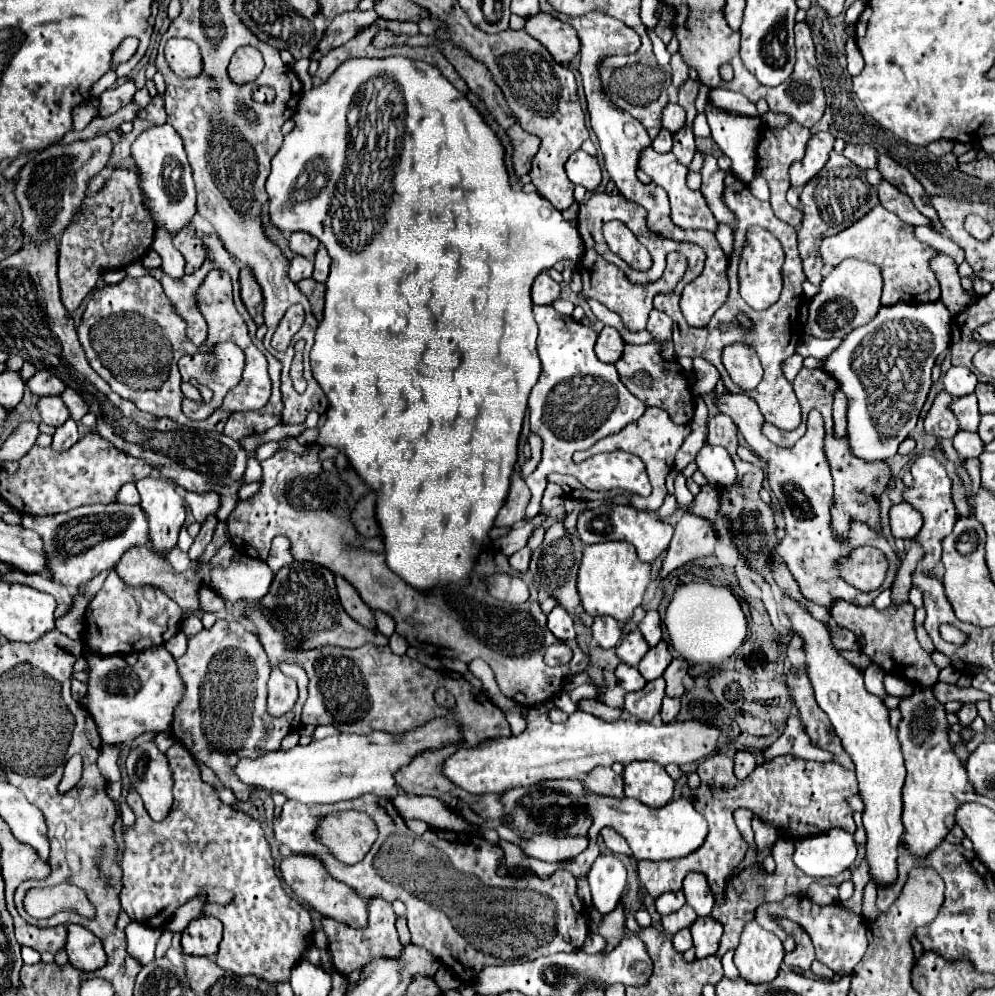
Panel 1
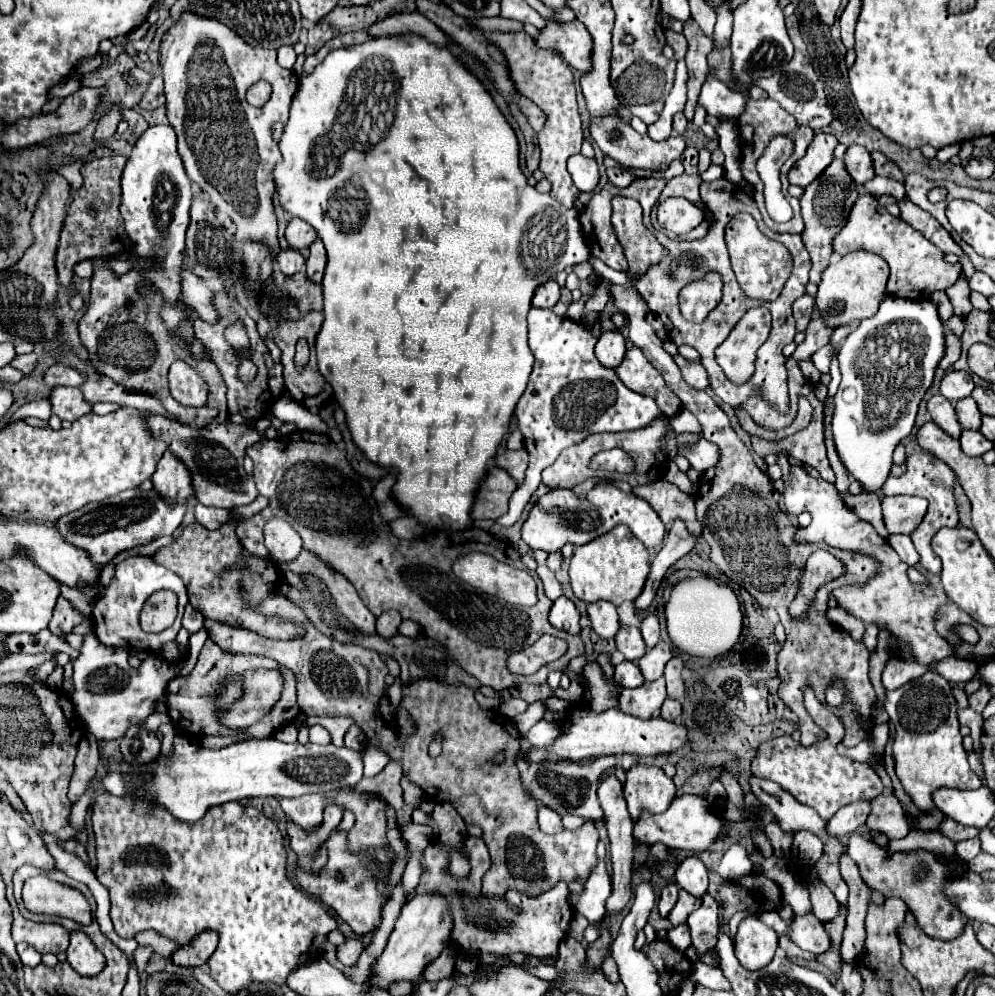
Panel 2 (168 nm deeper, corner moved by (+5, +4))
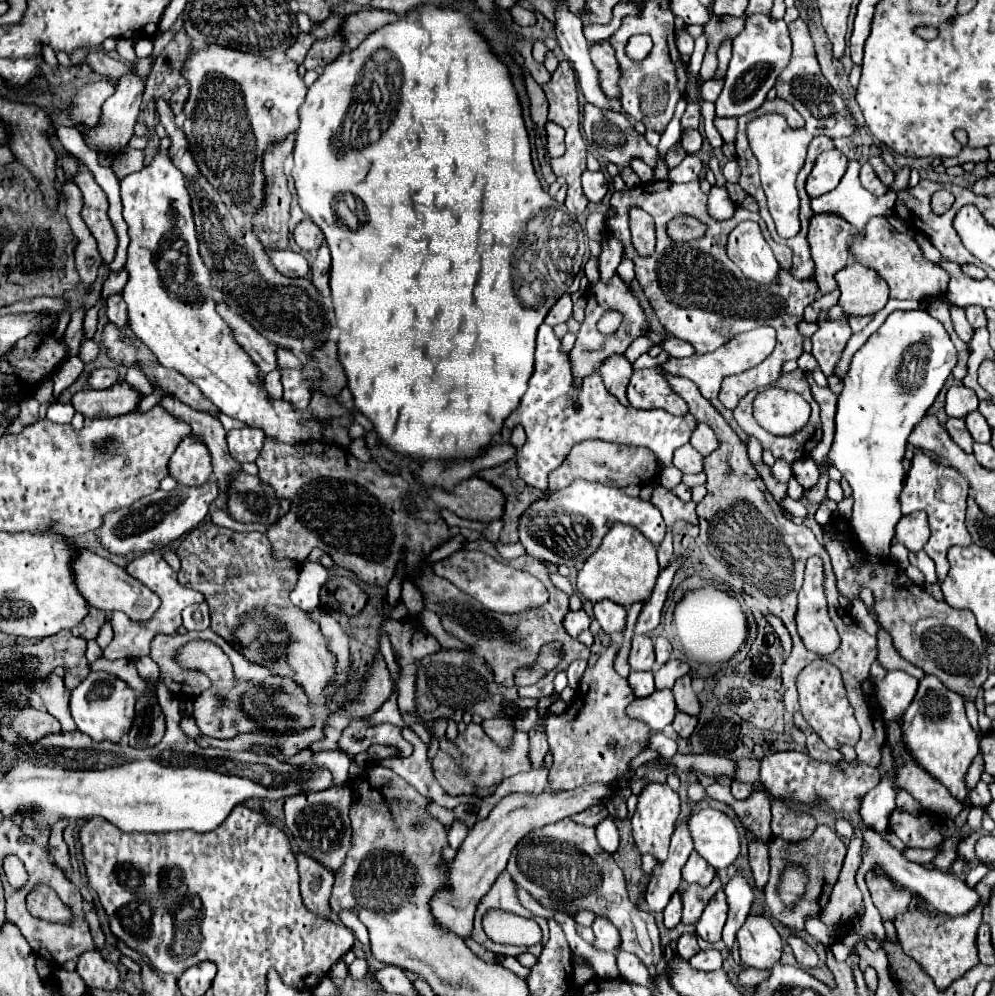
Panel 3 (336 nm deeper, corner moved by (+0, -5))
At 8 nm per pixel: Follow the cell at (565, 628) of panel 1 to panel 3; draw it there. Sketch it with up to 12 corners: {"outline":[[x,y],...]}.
{"outline":[[585,610],[563,618],[565,630],[591,648],[589,616]]}

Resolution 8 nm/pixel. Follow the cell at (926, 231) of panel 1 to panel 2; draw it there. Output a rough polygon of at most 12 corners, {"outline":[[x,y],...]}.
{"outline":[[960,275],[946,295],[954,305],[958,317],[966,317],[972,311],[970,289]]}

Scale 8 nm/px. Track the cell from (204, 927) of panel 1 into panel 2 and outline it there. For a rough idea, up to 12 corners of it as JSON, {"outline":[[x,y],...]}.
{"outline":[[200,933],[172,955],[178,967],[200,967],[218,945],[216,933]]}

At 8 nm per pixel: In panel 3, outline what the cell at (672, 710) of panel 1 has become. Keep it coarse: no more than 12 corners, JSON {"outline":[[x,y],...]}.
{"outline":[[677,712],[673,730],[681,738],[689,738],[697,718]]}

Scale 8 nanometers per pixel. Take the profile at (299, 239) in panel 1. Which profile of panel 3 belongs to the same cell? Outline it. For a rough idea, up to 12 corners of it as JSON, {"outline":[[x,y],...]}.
{"outline":[[303,220],[293,230],[301,250],[317,250],[323,232]]}

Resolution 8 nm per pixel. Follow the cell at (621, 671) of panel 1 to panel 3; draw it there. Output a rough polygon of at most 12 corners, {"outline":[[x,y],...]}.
{"outline":[[633,672],[627,678],[635,696],[653,694],[653,672]]}

